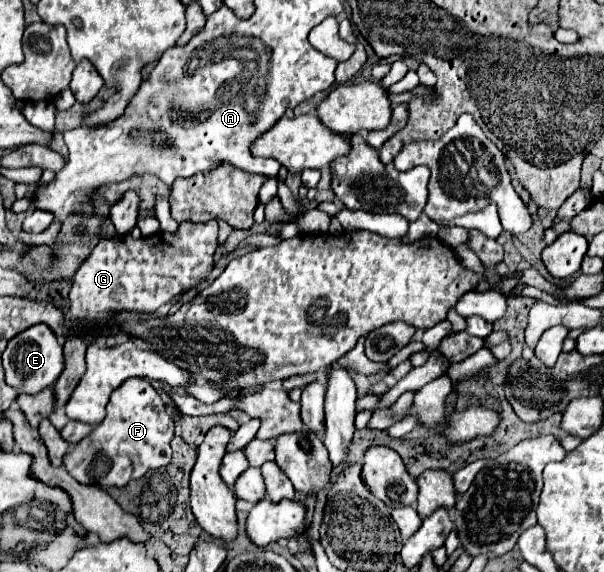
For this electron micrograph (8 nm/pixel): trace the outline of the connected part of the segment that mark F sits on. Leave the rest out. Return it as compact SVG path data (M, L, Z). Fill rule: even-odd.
M130 378L120 388L116 388L116 392L112 392L106 418L94 426L94 430L84 436L84 440L66 452L64 468L80 484L120 488L130 480L142 478L148 470L166 466L172 458L172 436L174 422L166 412L160 394L150 386L146 378Z

